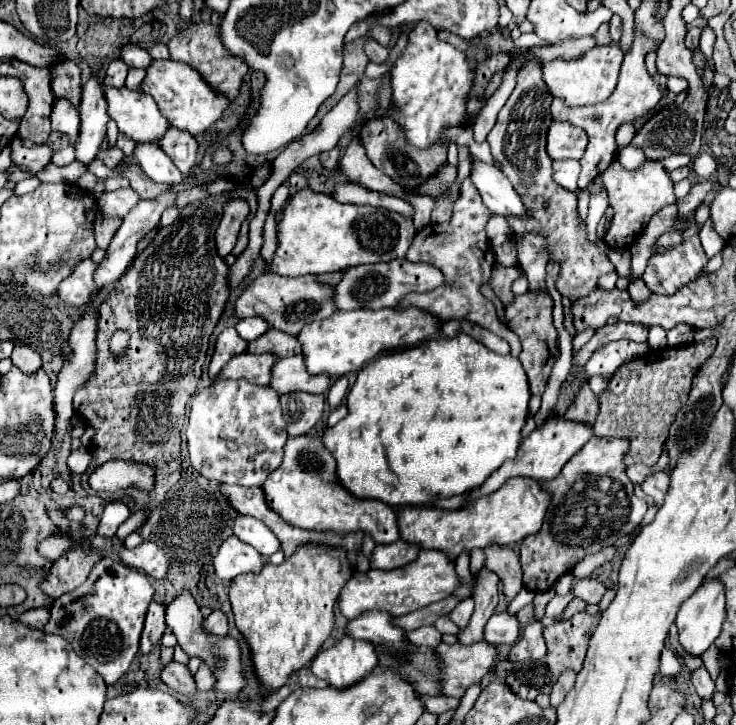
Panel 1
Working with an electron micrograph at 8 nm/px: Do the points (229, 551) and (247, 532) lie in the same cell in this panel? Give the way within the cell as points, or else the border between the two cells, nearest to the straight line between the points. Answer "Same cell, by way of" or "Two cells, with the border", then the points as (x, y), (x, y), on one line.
Two cells, with the border (233, 535), (237, 536), (242, 542), (253, 546), (253, 549), (258, 550), (263, 557), (267, 558)

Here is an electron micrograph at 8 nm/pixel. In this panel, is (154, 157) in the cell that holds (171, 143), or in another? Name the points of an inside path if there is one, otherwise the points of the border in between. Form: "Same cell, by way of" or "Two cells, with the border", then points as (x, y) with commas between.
Two cells, with the border (157, 143), (185, 177)

